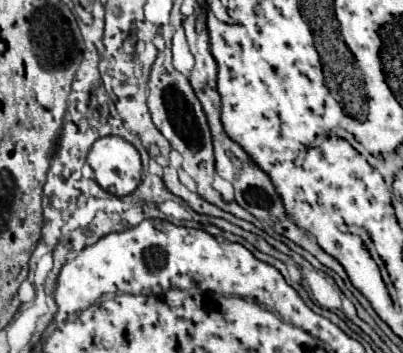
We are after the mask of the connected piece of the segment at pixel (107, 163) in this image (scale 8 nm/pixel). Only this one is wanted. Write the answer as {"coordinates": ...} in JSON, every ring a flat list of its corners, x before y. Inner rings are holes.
{"coordinates":[[106,136,96,140,88,152,88,164,94,170,94,180,114,196,128,196,140,184,142,162,136,148,118,138]]}

